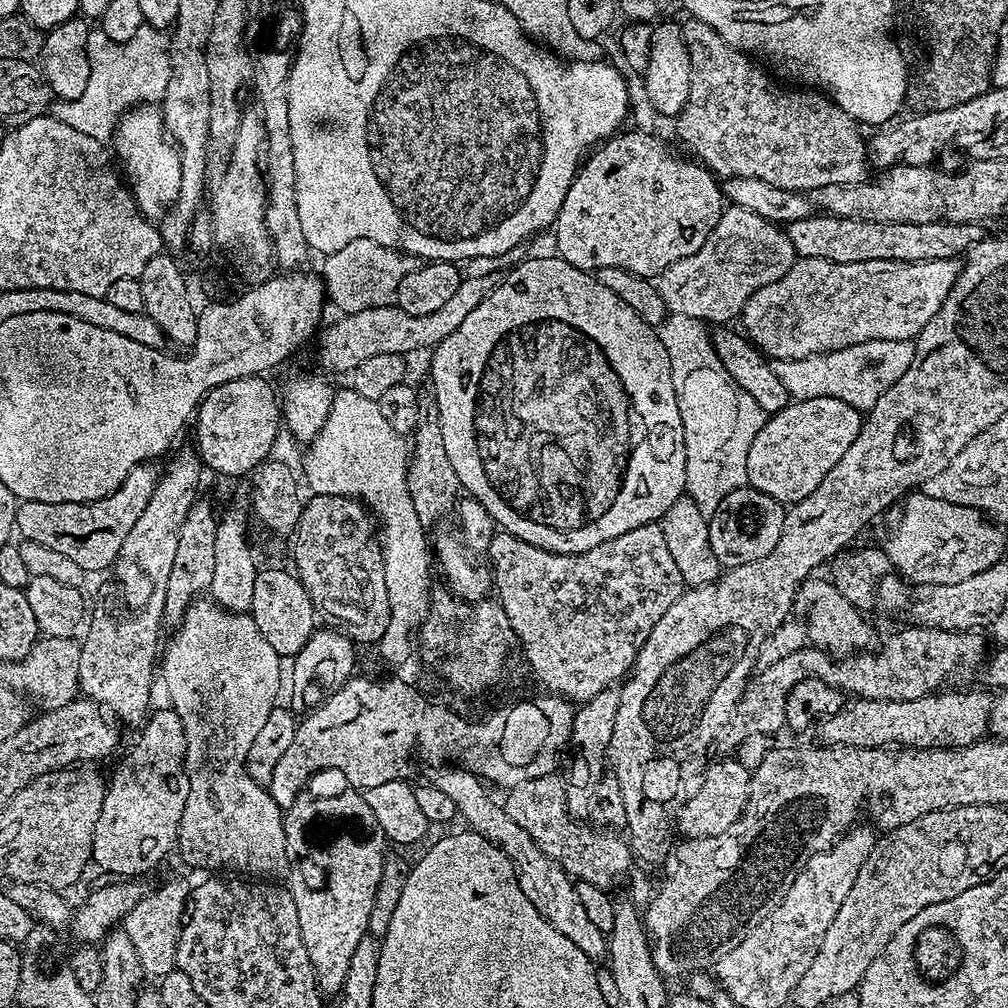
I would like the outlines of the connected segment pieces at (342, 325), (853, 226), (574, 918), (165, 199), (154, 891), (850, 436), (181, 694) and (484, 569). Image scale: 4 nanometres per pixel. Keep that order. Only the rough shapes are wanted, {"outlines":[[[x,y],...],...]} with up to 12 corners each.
{"outlines":[[[464,276],[434,314],[389,306],[341,315],[316,356],[346,374],[374,354],[404,356],[450,338],[496,276]],[[813,214],[786,225],[797,257],[963,257],[985,225]],[[440,766],[430,782],[459,819],[510,858],[522,894],[586,958],[608,955],[568,872],[492,801],[480,777]],[[156,106],[116,128],[115,155],[147,220],[178,197],[182,166]],[[190,884],[153,887],[126,914],[145,977],[177,971]],[[836,396],[771,413],[748,484],[791,506],[854,446],[861,409]],[[197,598],[162,648],[188,733],[178,853],[287,873],[284,812],[246,774],[276,700],[251,615]],[[464,498],[456,528],[434,538],[434,560],[457,600],[493,587],[487,553],[494,525]]]}

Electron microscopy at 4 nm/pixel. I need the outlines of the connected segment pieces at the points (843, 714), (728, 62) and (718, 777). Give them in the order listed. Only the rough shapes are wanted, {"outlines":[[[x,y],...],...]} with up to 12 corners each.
{"outlines":[[[993,697],[852,698],[819,721],[825,745],[965,748]],[[701,20],[675,117],[720,178],[811,194],[869,175],[861,125]],[[709,763],[674,824],[689,840],[730,830],[749,769]]]}

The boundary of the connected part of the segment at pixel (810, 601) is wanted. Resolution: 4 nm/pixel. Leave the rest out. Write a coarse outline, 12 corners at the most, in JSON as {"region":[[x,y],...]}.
{"region":[[831,580],[796,591],[806,640],[833,658],[873,647],[872,628]]}

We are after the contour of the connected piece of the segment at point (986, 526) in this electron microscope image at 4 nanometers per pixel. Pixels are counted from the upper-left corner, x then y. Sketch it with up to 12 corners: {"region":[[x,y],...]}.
{"region":[[916,492],[882,549],[903,579],[953,584],[1004,556],[977,508]]}

